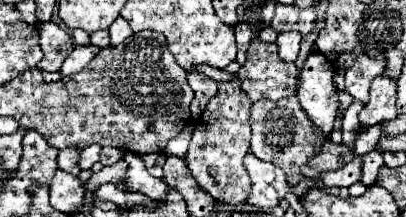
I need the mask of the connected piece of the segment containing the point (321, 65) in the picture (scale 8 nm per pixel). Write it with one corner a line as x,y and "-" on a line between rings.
312,53
300,73
298,101
314,127
328,139
338,113
338,93
332,85
332,67
322,53

